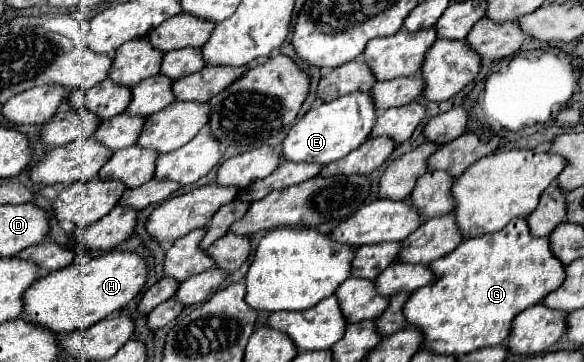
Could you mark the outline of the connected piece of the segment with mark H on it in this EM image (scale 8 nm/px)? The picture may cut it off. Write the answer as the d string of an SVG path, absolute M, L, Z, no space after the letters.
M107 253L91 261L77 261L59 271L43 275L23 293L23 315L33 325L65 335L77 329L89 329L113 311L123 309L145 285L147 267L137 253Z

